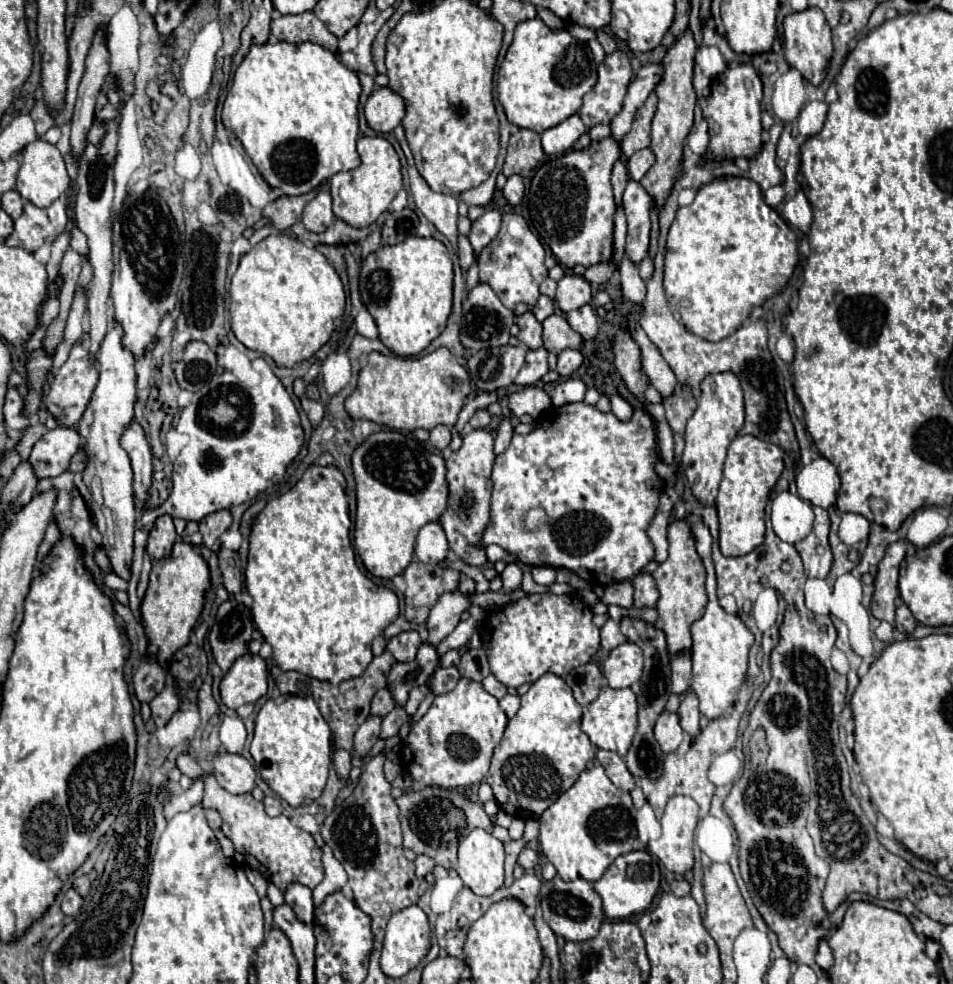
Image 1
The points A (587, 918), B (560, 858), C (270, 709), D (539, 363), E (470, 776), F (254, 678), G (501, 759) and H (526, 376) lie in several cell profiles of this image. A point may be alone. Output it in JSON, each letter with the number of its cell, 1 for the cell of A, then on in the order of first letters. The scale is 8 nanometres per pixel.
{"A":1,"B":2,"C":3,"D":4,"E":5,"F":6,"G":7,"H":4}

